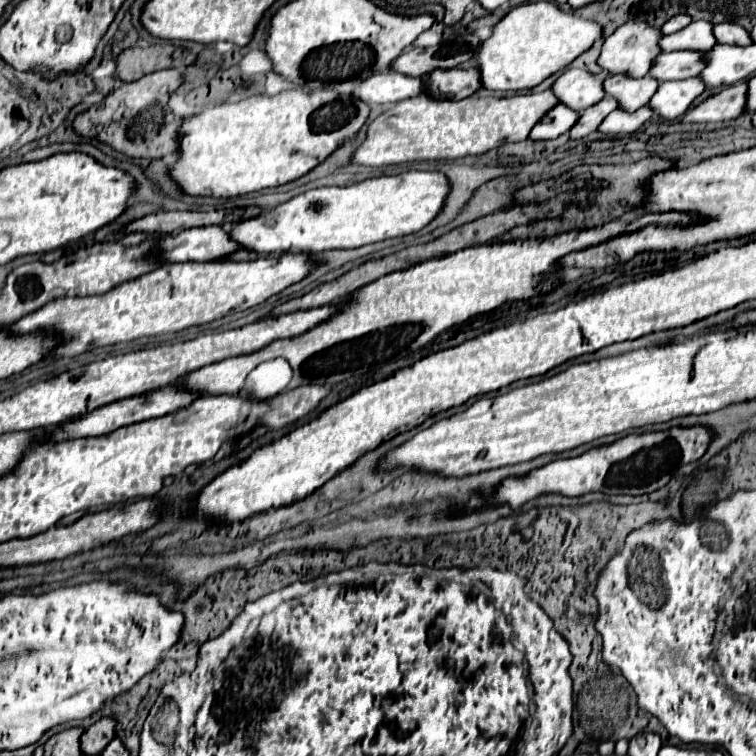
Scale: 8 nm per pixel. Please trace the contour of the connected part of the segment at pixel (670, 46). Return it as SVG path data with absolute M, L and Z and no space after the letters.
M691 21L685 29L667 35L661 39L663 51L709 51L715 45L713 23L709 21Z

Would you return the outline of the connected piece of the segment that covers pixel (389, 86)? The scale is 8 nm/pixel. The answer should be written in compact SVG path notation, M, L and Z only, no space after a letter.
M393 70L373 73L369 79L359 81L355 89L355 95L369 105L391 105L421 93L425 93L423 79L415 79Z

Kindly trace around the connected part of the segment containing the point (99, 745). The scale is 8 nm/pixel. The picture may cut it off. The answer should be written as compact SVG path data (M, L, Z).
M105 717L91 725L83 735L81 735L81 753L83 755L99 755L109 741L115 737L115 721L111 717Z

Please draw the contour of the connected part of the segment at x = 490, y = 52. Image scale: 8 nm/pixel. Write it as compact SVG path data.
M537 1L537 3L529 3L529 5L511 9L497 23L493 35L481 43L475 59L477 59L477 67L481 69L481 81L483 81L485 89L521 91L521 89L533 89L547 77L565 69L573 59L577 59L581 53L589 51L589 47L593 47L597 41L601 41L601 25L597 25L595 21L585 21L575 13L563 13L551 1Z

